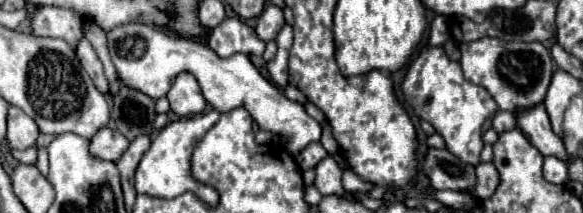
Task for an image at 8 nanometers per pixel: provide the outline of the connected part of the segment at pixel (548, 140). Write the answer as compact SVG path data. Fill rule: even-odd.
M543 104L523 108L517 112L515 118L517 118L519 130L529 136L531 144L543 156L561 156L561 160L567 160L563 140L551 130L551 122L549 122L549 116Z

